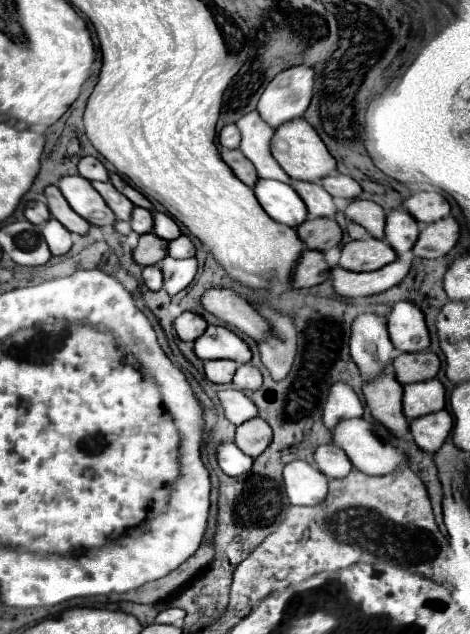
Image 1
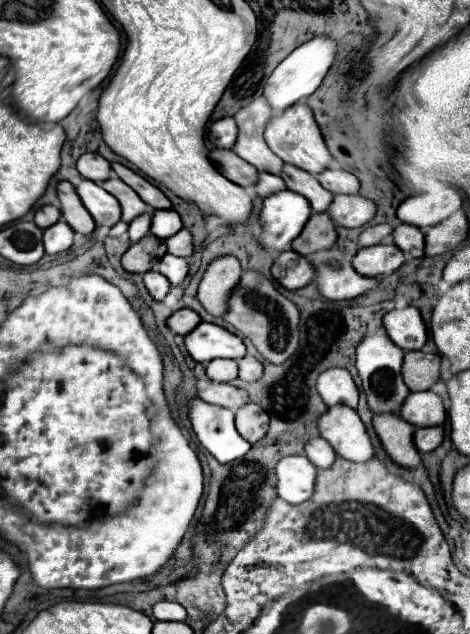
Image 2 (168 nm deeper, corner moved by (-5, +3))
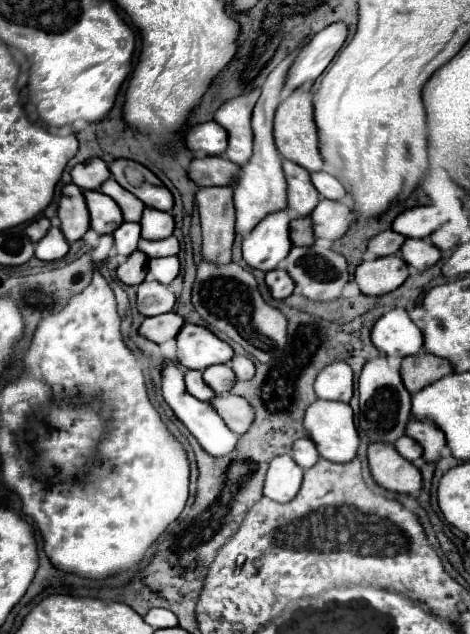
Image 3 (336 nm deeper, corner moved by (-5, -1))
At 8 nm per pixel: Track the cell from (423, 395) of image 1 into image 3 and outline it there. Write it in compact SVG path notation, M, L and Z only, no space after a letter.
M410 419L410 423L406 425L406 435L416 439L422 445L424 449L422 459L426 463L436 463L440 459L440 451L446 445L446 441L444 441L442 431L438 431L434 425L422 423L418 419Z

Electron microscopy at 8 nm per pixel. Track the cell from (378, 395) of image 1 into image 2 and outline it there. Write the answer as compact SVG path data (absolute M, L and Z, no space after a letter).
M376 413L374 429L392 457L402 467L418 467L420 453L414 447L414 427L400 419L400 413Z

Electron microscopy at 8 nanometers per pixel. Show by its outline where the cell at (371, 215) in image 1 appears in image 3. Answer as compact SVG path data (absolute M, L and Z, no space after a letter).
M320 201L310 213L316 239L340 239L350 225L350 209L338 201Z

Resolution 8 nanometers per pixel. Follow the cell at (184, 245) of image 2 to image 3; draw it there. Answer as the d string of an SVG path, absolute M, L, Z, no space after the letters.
M166 237L166 239L158 239L158 241L146 241L140 239L138 241L138 251L142 251L148 257L168 257L168 255L178 255L178 239L176 237Z

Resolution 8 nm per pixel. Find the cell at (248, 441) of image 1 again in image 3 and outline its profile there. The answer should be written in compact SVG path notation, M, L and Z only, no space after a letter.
M216 395L210 399L210 405L216 409L216 413L224 419L228 429L232 429L236 435L242 435L250 423L254 421L254 411L246 399L236 395Z

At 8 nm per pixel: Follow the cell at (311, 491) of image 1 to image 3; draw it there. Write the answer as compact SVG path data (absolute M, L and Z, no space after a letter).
M290 455L274 457L264 479L264 497L278 503L294 499L302 483L302 473L304 469L298 467Z

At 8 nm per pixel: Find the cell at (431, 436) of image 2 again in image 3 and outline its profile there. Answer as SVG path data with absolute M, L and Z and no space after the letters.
M400 437L396 443L394 443L394 447L396 447L396 451L404 457L404 459L408 459L408 461L416 461L416 459L420 459L420 455L422 455L422 447L412 439L412 437Z

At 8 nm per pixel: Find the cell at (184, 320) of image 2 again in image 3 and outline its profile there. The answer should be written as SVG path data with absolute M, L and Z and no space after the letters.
M166 313L166 315L158 315L158 317L146 317L140 327L138 333L158 345L162 345L168 339L174 339L182 327L184 319L176 313Z

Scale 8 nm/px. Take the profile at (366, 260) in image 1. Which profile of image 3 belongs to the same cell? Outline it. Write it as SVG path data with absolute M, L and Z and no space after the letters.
M402 257L364 261L356 269L356 283L364 295L386 295L398 289L408 277L408 265Z

